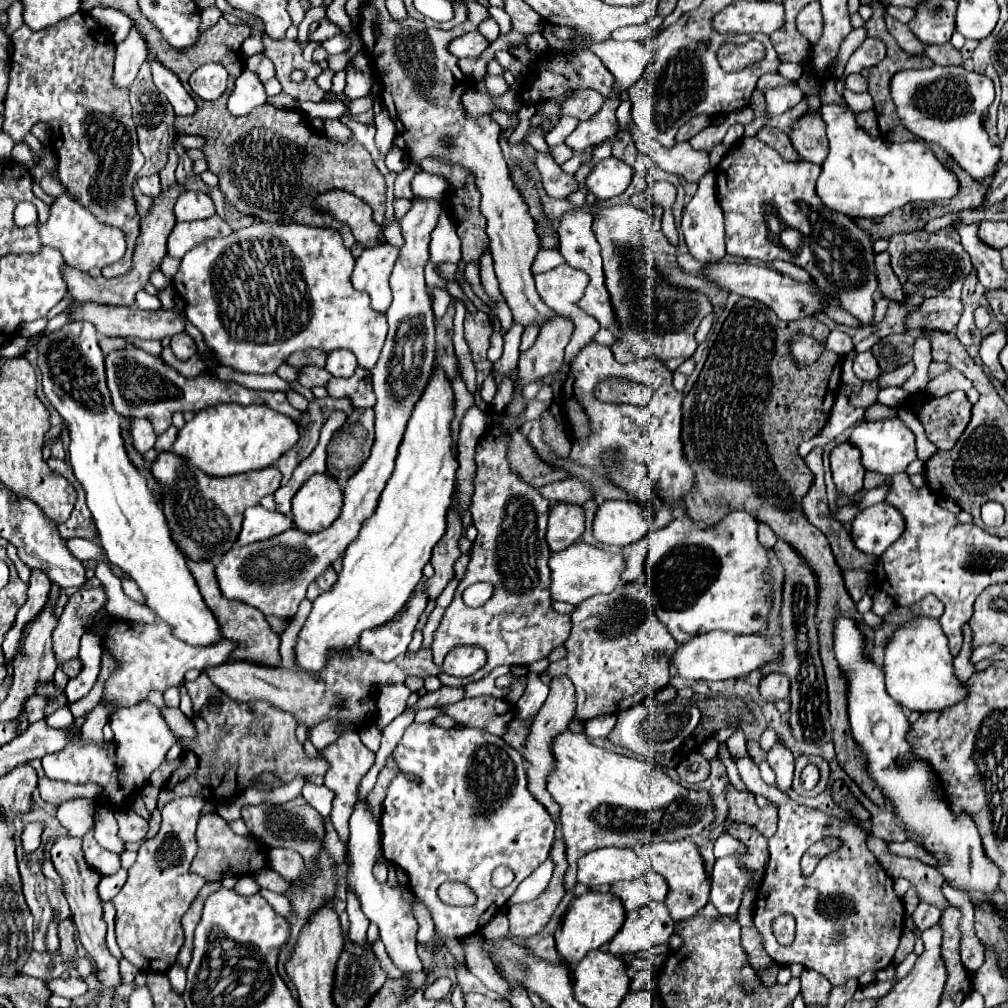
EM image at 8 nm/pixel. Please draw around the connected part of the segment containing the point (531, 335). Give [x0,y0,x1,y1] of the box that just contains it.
[520,325,539,352]

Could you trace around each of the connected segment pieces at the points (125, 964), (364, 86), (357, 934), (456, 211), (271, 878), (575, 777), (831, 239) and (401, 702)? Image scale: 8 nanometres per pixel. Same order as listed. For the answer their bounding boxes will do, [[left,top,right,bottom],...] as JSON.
[[120,958,139,982],[344,62,370,100],[348,892,370,944],[420,156,488,264],[254,868,290,894],[548,732,714,888],[716,138,878,324],[376,682,410,732]]

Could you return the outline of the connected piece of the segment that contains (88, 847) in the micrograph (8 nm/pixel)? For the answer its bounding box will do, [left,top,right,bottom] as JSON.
[82,832,120,876]

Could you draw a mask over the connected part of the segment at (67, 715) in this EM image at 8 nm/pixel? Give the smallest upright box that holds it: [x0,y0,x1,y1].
[46,706,74,728]

